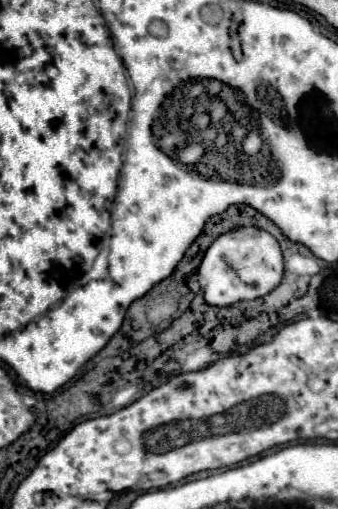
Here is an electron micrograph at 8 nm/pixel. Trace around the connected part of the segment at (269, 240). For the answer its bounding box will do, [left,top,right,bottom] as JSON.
[198,228,284,308]

